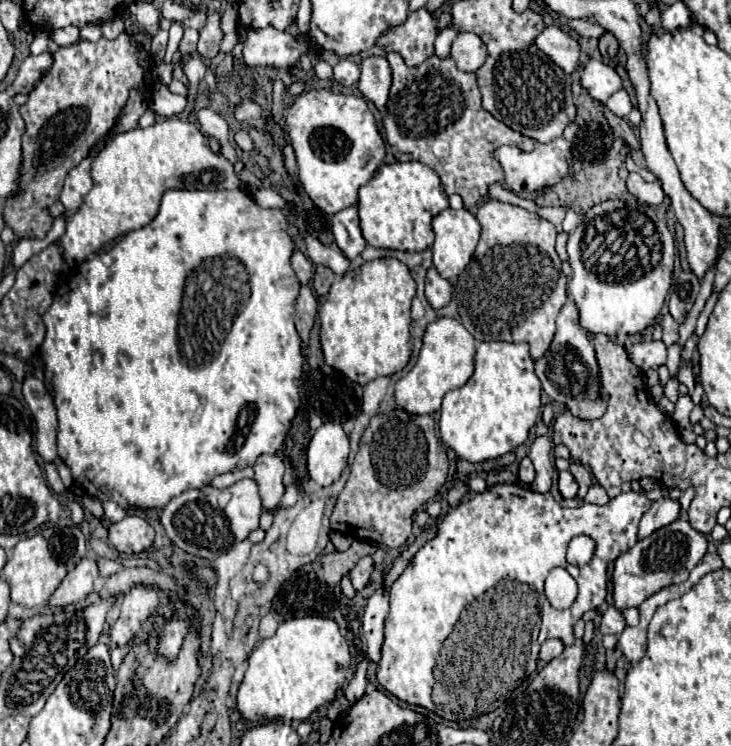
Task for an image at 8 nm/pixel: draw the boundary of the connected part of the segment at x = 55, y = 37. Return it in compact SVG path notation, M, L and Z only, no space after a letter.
M65 26L65 28L59 28L55 32L51 32L51 40L57 44L57 46L69 46L69 44L75 44L79 40L79 28L77 26Z

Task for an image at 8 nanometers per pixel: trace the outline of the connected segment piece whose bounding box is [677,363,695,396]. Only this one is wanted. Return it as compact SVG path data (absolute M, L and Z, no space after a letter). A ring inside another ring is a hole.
M681 363L677 380L679 380L679 382L683 382L683 384L687 384L688 394L691 396L693 390L695 389L695 379L693 376L692 367Z

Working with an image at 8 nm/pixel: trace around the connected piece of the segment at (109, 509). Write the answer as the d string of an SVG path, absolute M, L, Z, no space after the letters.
M103 502L103 508L105 508L105 516L111 520L111 522L119 522L127 512L119 506L119 504L115 504L115 502Z

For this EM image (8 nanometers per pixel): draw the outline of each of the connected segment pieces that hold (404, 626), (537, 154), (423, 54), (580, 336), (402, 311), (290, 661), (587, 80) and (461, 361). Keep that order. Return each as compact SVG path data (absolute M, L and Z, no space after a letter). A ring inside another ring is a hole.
M497 484L497 486L487 488L487 490L481 492L481 494L475 494L475 496L469 498L467 502L461 502L457 508L449 510L449 514L439 522L437 536L435 536L431 542L427 542L427 544L413 556L413 560L409 562L409 566L405 568L405 572L393 582L393 586L391 586L391 590L389 590L389 592L391 592L391 600L389 600L391 610L389 610L387 620L385 620L383 656L381 656L381 662L377 664L377 680L379 680L379 684L381 684L389 694L397 696L399 700L409 702L409 704L423 706L423 708L427 708L427 710L435 708L435 704L437 704L439 708L443 708L443 710L447 710L447 712L455 712L455 706L459 706L461 718L455 720L455 722L471 720L471 718L477 718L477 716L481 716L481 714L493 712L495 708L503 706L505 700L511 696L511 692L519 686L521 678L525 676L525 666L526 676L536 671L541 644L545 642L547 638L557 638L557 640L561 640L565 646L571 646L571 644L573 644L573 624L581 618L583 612L587 612L587 610L591 610L591 608L599 608L599 606L605 602L605 594L607 594L607 590L605 590L605 586L607 586L607 564L613 562L621 552L629 550L629 548L637 542L639 520L641 520L641 516L647 512L647 508L651 508L651 500L645 498L643 494L637 494L637 492L621 492L619 496L615 496L613 500L609 500L609 502L603 504L603 506L597 506L597 504L583 504L583 506L579 506L579 508L563 508L563 506L559 506L559 504L553 500L553 496L551 496L549 492L539 494L539 492L533 492L533 490L523 488L523 486L519 486L519 484ZM577 534L589 534L589 536L597 542L595 556L593 556L593 560L591 560L587 566L571 566L571 564L567 564L567 560L565 560L567 544L569 544L569 540L571 540L573 536L577 536ZM555 566L563 566L563 568L575 578L575 582L579 584L577 600L575 600L575 602L571 604L571 608L567 608L567 610L557 610L557 608L553 608L553 606L547 602L545 594L543 594L543 582L545 582L547 574L549 574Z
M573 120L559 138L547 142L547 144L541 144L541 142L535 142L535 148L531 152L523 152L515 146L499 146L493 156L495 160L499 160L501 168L503 168L503 174L505 174L505 186L509 190L525 190L525 192L539 192L539 190L545 190L545 188L551 188L555 186L557 182L561 182L563 174L569 172L569 154L571 154L571 148L573 148L573 140L579 132L579 124L577 120Z
M419 8L409 12L407 20L379 36L379 46L387 52L399 52L407 66L419 66L429 56L433 56L433 42L437 36L437 18Z
M571 298L565 302L565 306L557 316L557 332L549 350L541 360L535 362L535 374L541 380L547 396L559 402L563 408L569 408L575 416L585 420L595 420L603 416L607 398L599 394L601 384L599 384L599 366L595 360L595 350L591 340L587 338L587 330L583 330L579 324L579 310Z
M395 258L371 260L371 262L365 262L357 270L349 270L341 280L337 280L331 286L331 290L319 310L321 348L323 348L325 362L361 386L365 386L367 382L371 382L379 376L391 376L391 374L403 370L411 356L409 308L411 308L413 296L415 296L415 280L411 278L409 268Z
M305 616L281 622L275 636L261 640L249 656L245 678L237 692L237 708L243 718L257 720L307 720L319 706L335 698L351 666L351 652L335 620Z
M589 58L585 64L579 64L579 68L573 72L573 78L577 78L581 82L583 90L591 98L595 98L603 104L607 102L607 98L613 92L623 88L619 74L611 66L603 64L601 60L595 60L595 58Z
M437 318L425 328L423 346L415 366L395 384L397 406L411 414L431 414L441 408L445 392L461 388L473 374L475 338L455 318Z

